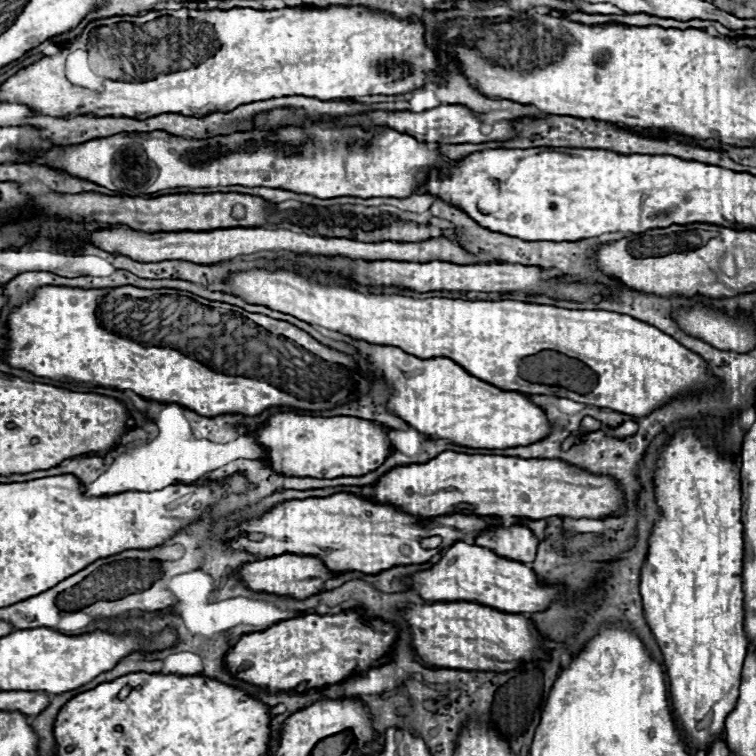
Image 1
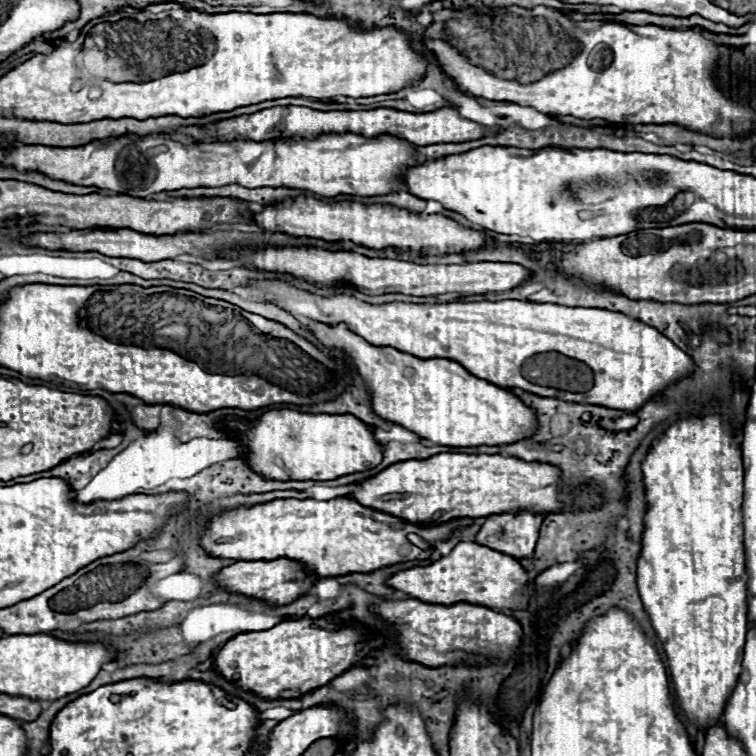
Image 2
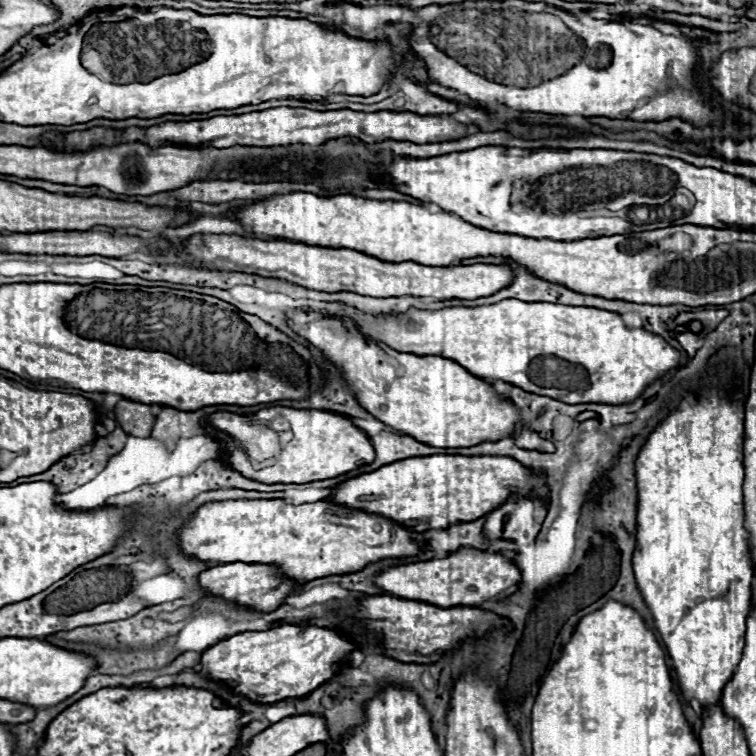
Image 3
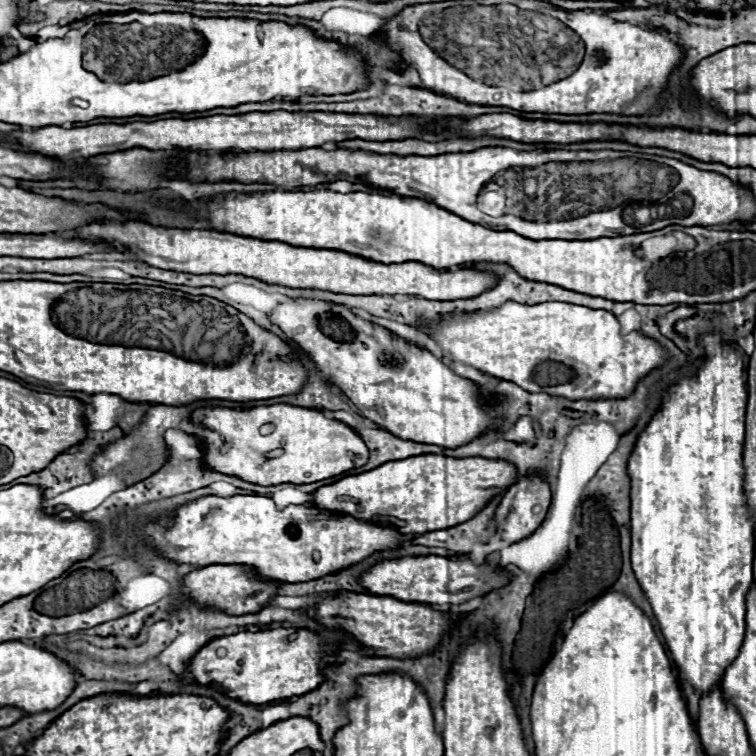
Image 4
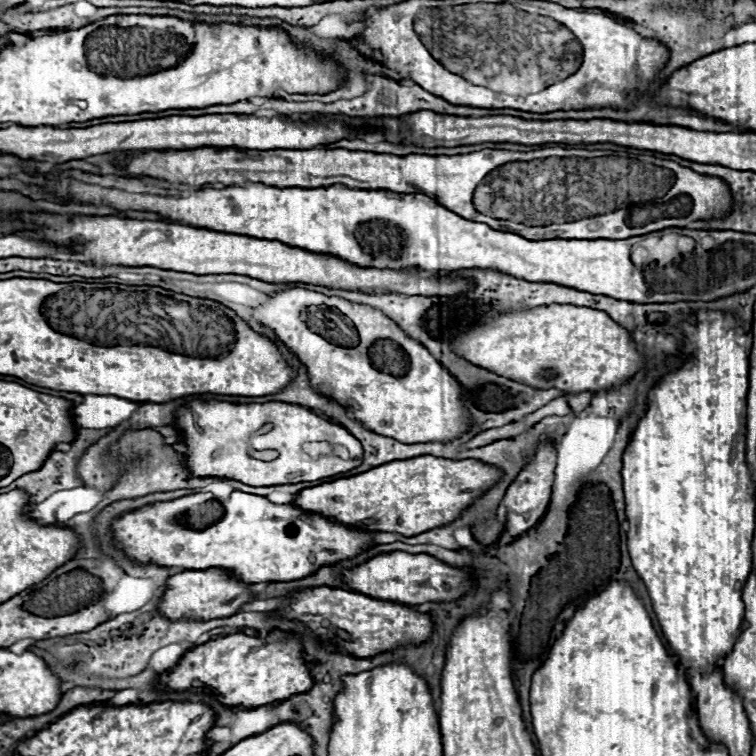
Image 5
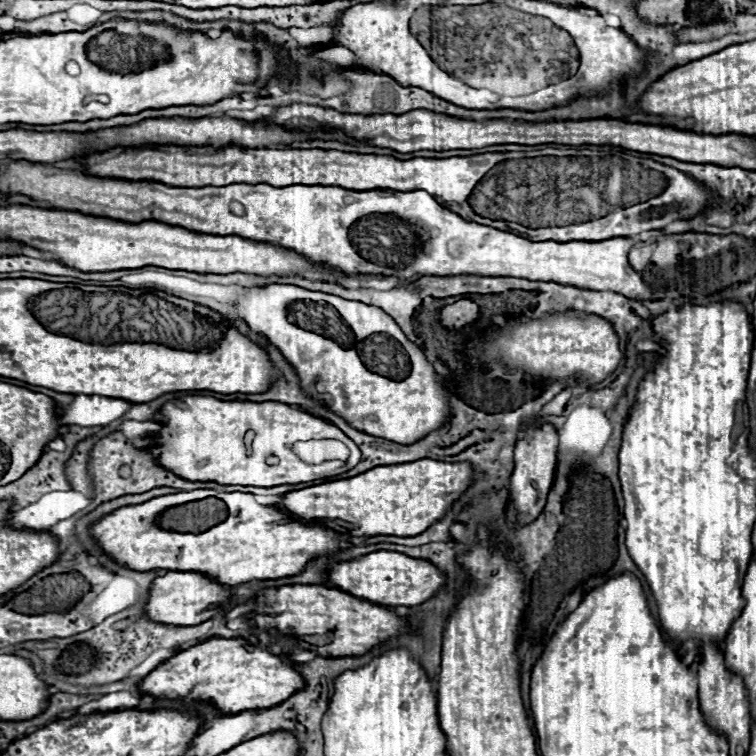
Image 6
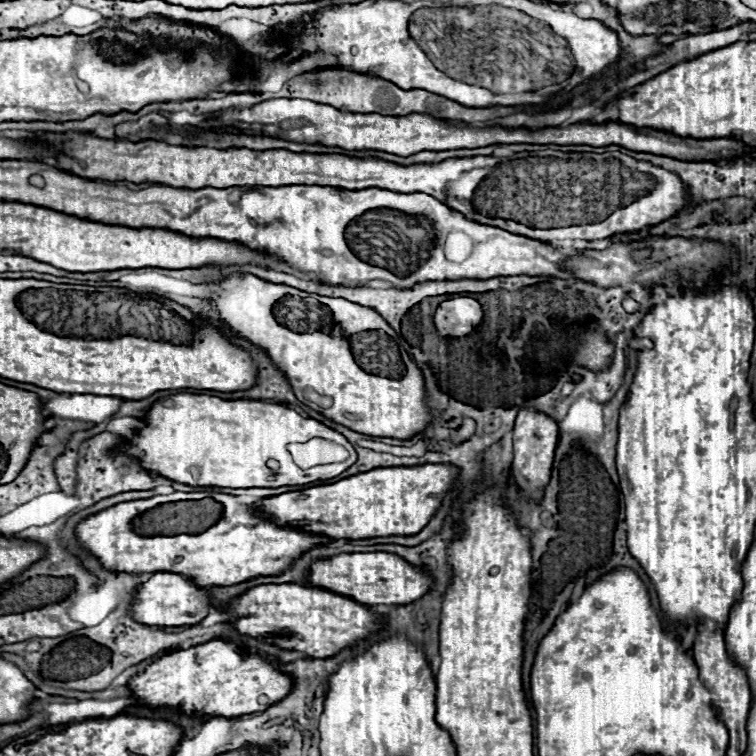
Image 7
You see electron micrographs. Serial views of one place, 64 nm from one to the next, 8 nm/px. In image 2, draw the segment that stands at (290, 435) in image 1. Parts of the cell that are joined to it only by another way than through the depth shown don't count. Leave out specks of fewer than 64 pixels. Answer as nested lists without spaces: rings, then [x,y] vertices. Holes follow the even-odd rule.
[[[270,410],[258,418],[256,424],[242,424],[238,420],[224,420],[222,426],[248,440],[248,454],[244,460],[266,478],[274,480],[336,480],[346,474],[370,470],[382,462],[382,446],[366,422],[350,414],[302,414],[296,410]]]

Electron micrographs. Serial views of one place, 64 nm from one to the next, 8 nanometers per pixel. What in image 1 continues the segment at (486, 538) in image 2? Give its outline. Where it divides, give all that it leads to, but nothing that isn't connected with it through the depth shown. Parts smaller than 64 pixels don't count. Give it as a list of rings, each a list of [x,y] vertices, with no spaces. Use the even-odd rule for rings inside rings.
[[[528,524],[518,526],[498,526],[486,530],[476,538],[476,544],[492,550],[502,558],[510,558],[516,562],[532,562],[538,548],[538,538]]]

